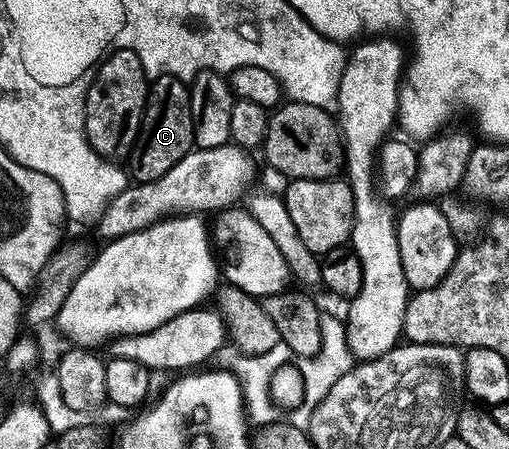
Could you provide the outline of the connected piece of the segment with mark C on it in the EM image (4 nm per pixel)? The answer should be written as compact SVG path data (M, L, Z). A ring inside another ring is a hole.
M177 77L154 78L147 94L139 138L129 158L129 163L137 163L137 167L129 167L129 171L143 171L143 182L156 181L161 175L173 171L173 167L177 167L177 163L181 163L181 159L194 148L195 124L188 82Z

